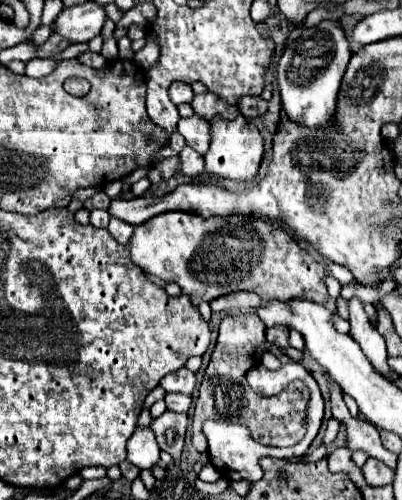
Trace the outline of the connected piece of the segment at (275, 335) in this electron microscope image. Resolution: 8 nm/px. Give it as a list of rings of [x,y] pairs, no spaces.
[[[272,326],[272,328],[268,328],[268,330],[266,330],[266,340],[268,340],[270,344],[276,344],[276,346],[284,348],[284,350],[288,352],[288,356],[292,356],[292,358],[296,356],[296,360],[302,358],[302,352],[294,350],[294,348],[290,346],[290,342],[288,342],[288,328],[284,328],[284,326]]]

